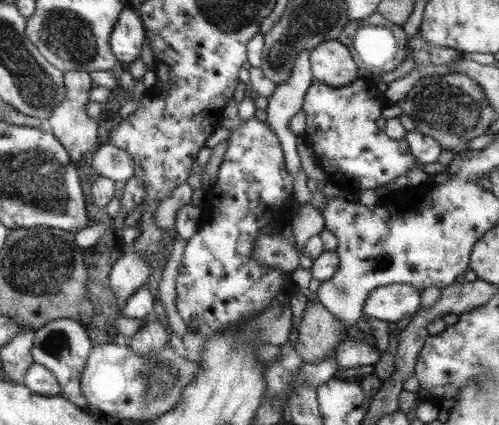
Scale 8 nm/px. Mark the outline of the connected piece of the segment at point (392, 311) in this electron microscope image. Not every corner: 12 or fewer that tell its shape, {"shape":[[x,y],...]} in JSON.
{"shape":[[409,284],[377,287],[364,318],[388,324],[413,316],[420,292]]}

